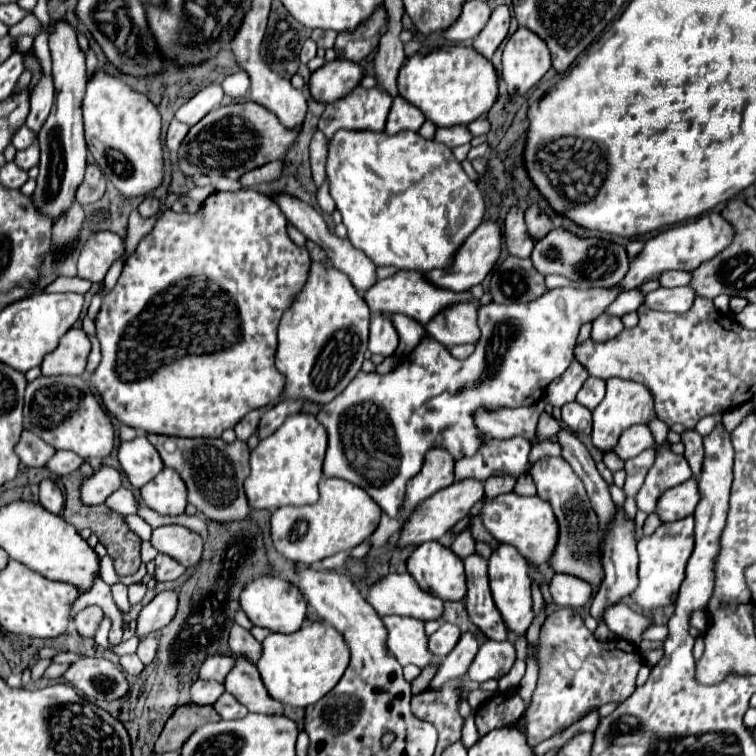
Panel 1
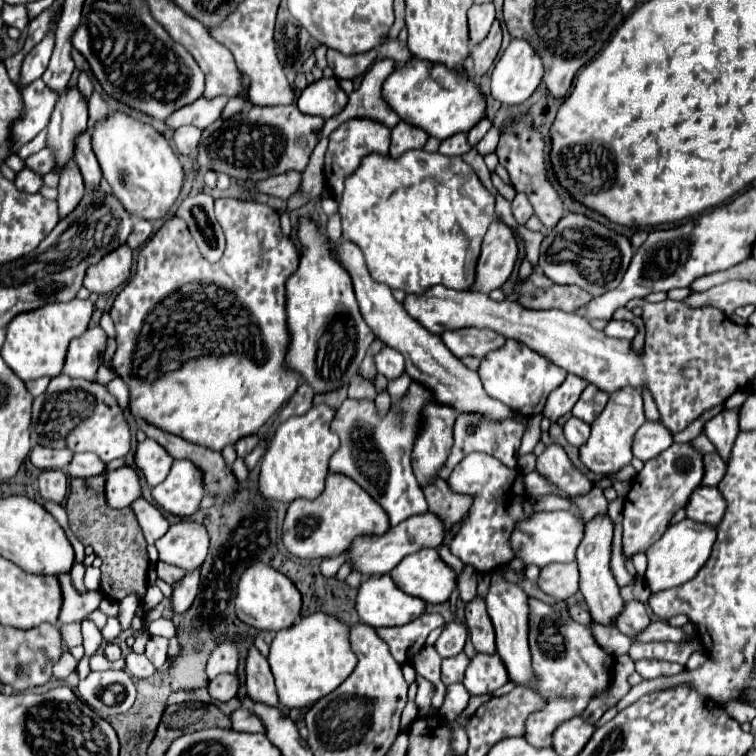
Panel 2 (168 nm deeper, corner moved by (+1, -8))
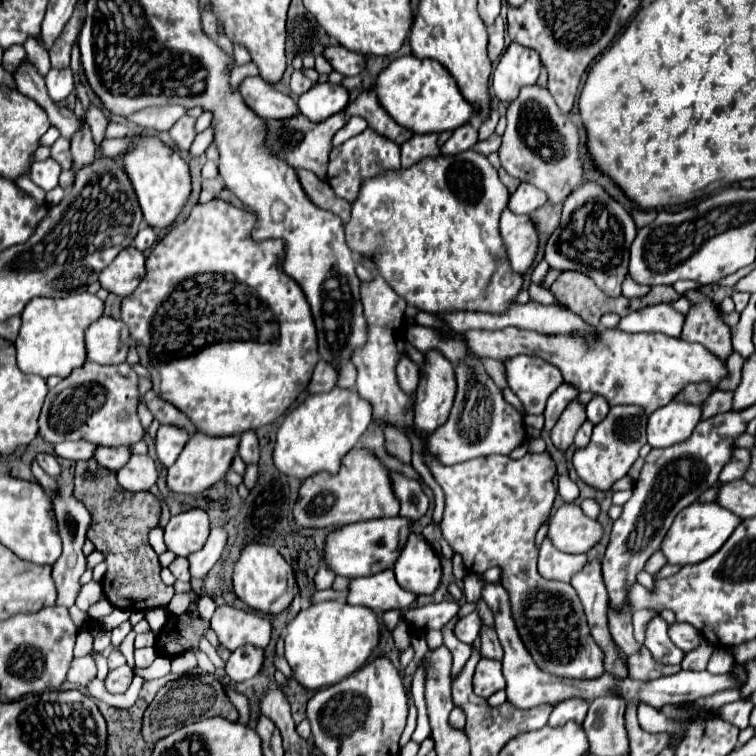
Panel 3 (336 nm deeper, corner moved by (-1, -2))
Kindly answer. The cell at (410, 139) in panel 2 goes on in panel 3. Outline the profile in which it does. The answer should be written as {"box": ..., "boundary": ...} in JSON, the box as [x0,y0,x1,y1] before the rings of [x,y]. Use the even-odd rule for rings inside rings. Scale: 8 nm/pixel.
{"box":[400,134,440,168],"boundary":[[[414,134],[412,140],[404,142],[400,148],[402,148],[402,168],[410,168],[422,158],[440,154],[438,134]]]}

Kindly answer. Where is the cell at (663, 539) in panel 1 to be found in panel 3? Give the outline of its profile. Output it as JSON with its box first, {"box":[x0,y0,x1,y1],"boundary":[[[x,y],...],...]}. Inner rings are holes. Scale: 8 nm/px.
{"box":[662,502,740,564],"boundary":[[[694,502],[676,516],[672,528],[662,542],[662,552],[668,558],[668,564],[698,564],[718,552],[740,522],[740,516],[736,516],[728,508],[722,508],[716,502]]]}

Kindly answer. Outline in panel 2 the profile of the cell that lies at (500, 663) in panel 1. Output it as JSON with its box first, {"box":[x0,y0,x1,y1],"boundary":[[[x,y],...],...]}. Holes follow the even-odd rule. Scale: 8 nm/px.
{"box":[464,654,508,696],"boundary":[[[476,654],[464,676],[464,686],[472,696],[490,694],[508,682],[508,672],[498,654]]]}

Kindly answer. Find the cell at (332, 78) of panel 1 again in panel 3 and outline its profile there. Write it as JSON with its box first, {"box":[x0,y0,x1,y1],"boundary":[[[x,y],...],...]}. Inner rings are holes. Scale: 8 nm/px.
{"box":[298,84,348,122],"boundary":[[[314,84],[306,94],[298,98],[300,112],[310,122],[322,122],[338,112],[342,112],[348,104],[348,90],[344,86],[334,84]]]}

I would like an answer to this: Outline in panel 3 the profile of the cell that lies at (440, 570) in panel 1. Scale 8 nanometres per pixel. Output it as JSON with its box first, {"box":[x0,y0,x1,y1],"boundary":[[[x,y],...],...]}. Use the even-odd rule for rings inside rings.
{"box":[394,534,442,594],"boundary":[[[422,534],[408,536],[406,548],[394,564],[394,574],[398,584],[414,594],[432,594],[438,588],[442,578],[440,558]]]}

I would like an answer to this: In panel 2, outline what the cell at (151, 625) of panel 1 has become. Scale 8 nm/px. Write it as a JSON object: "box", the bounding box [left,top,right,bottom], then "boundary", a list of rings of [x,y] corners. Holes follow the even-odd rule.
{"box":[170,568,200,614],"boundary":[[[200,568],[194,572],[186,572],[186,576],[172,586],[174,592],[170,598],[170,608],[174,614],[182,614],[184,610],[188,610],[188,606],[198,594],[198,584],[200,584]]]}

